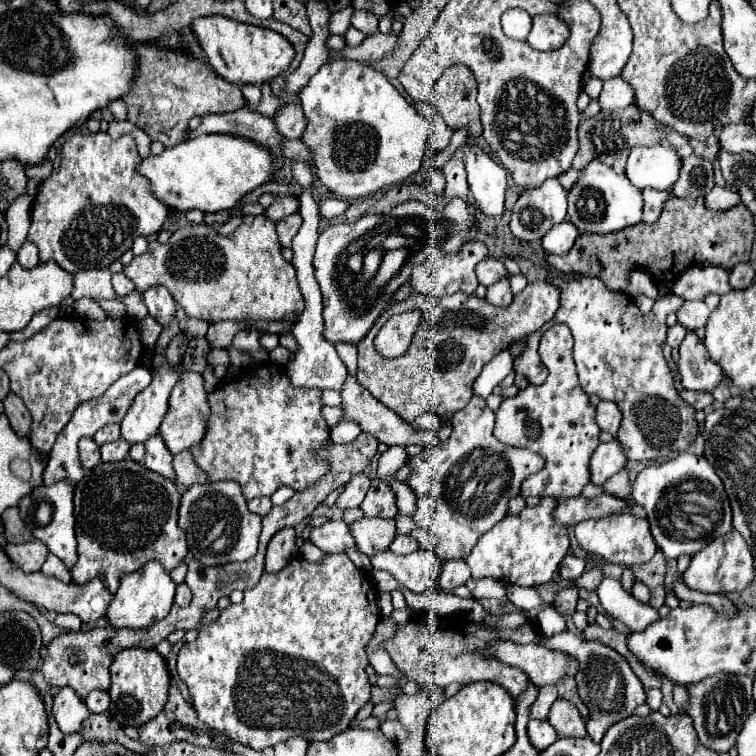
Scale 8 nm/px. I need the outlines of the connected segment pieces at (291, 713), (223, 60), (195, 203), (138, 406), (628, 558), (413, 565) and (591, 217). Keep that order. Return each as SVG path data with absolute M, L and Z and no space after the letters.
M325 555L323 561L319 563L311 563L303 557L297 557L293 561L289 561L281 571L277 573L263 573L257 587L245 591L245 597L239 605L231 605L227 609L223 609L217 617L217 621L211 627L199 629L199 637L193 643L185 643L179 651L177 657L177 671L179 677L183 679L183 683L187 685L191 699L193 699L193 707L195 711L199 711L199 721L207 723L211 729L227 735L229 739L247 745L255 751L263 751L267 747L275 747L279 741L287 741L291 737L301 737L307 743L313 741L327 741L333 739L335 735L343 733L349 729L351 721L355 719L355 715L361 711L361 707L369 701L371 697L371 685L367 681L365 675L365 667L367 667L367 655L363 651L363 647L369 643L369 639L375 633L375 627L379 623L379 605L377 605L377 589L371 583L371 579L357 569L351 563L351 559L347 555Z
M199 17L193 21L193 33L197 35L199 45L207 55L207 63L219 77L229 83L267 83L275 75L285 71L295 55L291 43L283 35L271 29L245 25L227 17Z
M213 133L213 135L201 135L193 141L183 141L171 149L165 149L159 157L149 155L147 159L141 161L139 173L151 181L153 193L159 199L163 199L169 209L173 209L177 213L185 213L191 209L211 211L211 213L223 211L223 209L231 211L241 203L241 199L245 195L255 191L257 187L273 181L273 155L269 149L265 149L263 145L259 145L247 137Z
M165 363L159 371L153 371L151 385L133 399L131 409L121 421L121 437L125 441L143 443L159 431L169 409L169 393L179 375L181 373L169 363Z
M623 509L619 513L611 513L601 519L583 521L581 525L575 527L575 539L581 545L581 549L585 549L587 553L597 553L609 563L625 565L625 567L647 563L657 551L657 545L649 531L649 523L645 519L637 519L631 513L631 509Z
M419 549L409 555L395 555L393 551L381 551L371 557L375 569L391 573L401 587L413 593L425 593L435 585L441 573L441 563L433 551Z
M589 163L581 171L579 183L569 191L569 211L567 217L575 223L581 233L615 233L625 227L633 227L643 221L643 197L631 183L627 183L623 173L615 173L603 163Z

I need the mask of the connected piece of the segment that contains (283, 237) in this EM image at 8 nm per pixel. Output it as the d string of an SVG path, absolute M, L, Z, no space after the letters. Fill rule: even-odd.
M299 213L289 215L289 219L281 219L281 223L277 223L277 235L279 235L279 243L283 247L291 247L291 241L297 235L301 223L303 223L303 219Z

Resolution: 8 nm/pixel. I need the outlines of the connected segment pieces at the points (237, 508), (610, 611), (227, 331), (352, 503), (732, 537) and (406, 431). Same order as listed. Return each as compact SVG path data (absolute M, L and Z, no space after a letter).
M235 481L193 485L183 493L179 509L179 527L185 531L191 555L205 567L249 561L257 553L261 517L247 509L243 489Z
M603 577L601 583L597 585L595 593L597 593L605 613L611 619L625 625L625 629L629 633L645 631L649 625L653 625L659 619L657 609L633 599L629 595L629 591L625 591L621 587L621 583L613 577Z
M221 321L221 323L213 323L209 325L209 331L207 331L207 341L211 343L211 347L229 347L231 345L231 339L237 331L245 329L247 325L245 323L233 323L233 321Z
M361 473L361 475L355 475L347 485L345 485L345 491L341 493L341 497L337 499L337 507L341 511L349 511L349 509L357 509L361 507L361 501L365 499L365 493L369 489L369 479Z
M731 531L729 535L719 537L713 543L709 543L707 547L703 547L701 553L693 555L691 565L685 571L683 579L685 579L685 585L693 591L701 591L701 593L739 593L751 583L753 575L755 575L755 569L753 569L751 551L749 551L745 539L737 531Z
M347 375L347 381L343 383L343 389L341 389L341 399L343 399L341 401L343 421L357 423L363 431L373 433L381 443L385 443L389 447L391 445L403 445L403 447L405 445L421 445L423 449L429 449L429 447L435 447L439 443L437 435L433 431L413 429L403 419L397 419L397 415L393 415L393 411L389 411L387 407L381 407L381 403L377 403L377 399L373 399L373 395L369 395L369 391L357 383L355 375Z

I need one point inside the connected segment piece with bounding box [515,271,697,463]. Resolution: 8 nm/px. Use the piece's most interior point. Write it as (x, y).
(617, 352)

